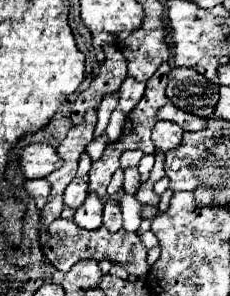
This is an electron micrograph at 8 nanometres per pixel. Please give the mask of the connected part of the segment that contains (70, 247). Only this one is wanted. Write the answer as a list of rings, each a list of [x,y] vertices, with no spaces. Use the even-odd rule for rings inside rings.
[[[57,218],[51,222],[51,226],[45,230],[43,238],[41,238],[41,252],[45,254],[45,258],[57,268],[67,272],[73,264],[77,264],[79,260],[109,260],[109,262],[117,262],[121,264],[129,274],[135,274],[139,278],[145,278],[149,272],[149,264],[145,260],[147,256],[147,248],[141,244],[139,236],[127,230],[119,230],[119,232],[109,232],[105,226],[97,228],[97,230],[83,230],[79,228],[73,220],[65,220],[65,218]]]

